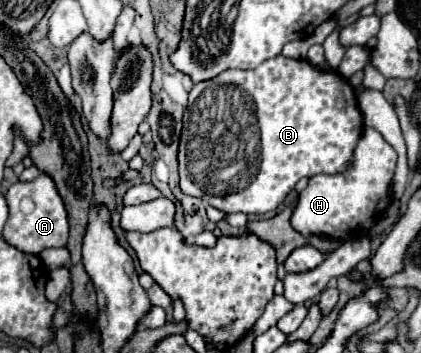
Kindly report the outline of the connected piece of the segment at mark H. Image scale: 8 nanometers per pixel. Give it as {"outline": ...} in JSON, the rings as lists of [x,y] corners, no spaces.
{"outline":[[[364,129],[350,169],[342,175],[314,175],[298,195],[290,225],[300,235],[322,235],[338,241],[360,239],[390,205],[390,181],[396,169],[396,151],[374,129]]]}

